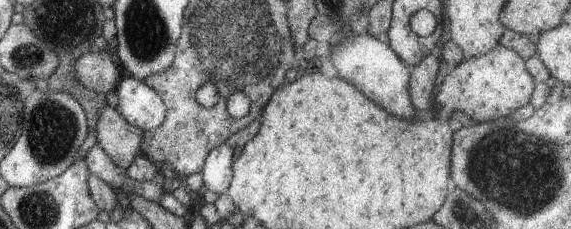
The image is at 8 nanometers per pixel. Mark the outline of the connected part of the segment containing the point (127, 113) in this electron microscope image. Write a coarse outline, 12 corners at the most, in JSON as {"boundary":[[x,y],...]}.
{"boundary":[[125,77],[115,90],[127,123],[152,130],[165,102],[143,80]]}

